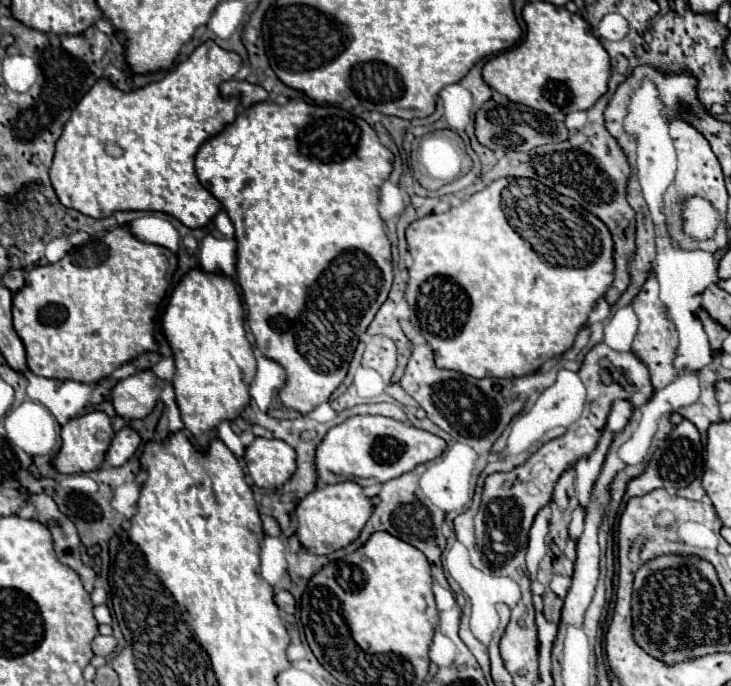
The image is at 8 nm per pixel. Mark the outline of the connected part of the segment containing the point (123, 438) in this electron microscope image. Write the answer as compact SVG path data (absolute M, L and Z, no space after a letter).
M131 426L121 428L113 438L109 452L105 454L105 462L109 466L123 466L135 454L139 444L141 444L141 436Z

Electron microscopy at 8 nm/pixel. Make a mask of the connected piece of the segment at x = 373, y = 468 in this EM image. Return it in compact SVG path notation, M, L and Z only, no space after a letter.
M353 416L333 426L317 446L317 474L325 482L329 482L329 472L333 472L361 486L381 484L441 456L445 446L443 438L387 416Z

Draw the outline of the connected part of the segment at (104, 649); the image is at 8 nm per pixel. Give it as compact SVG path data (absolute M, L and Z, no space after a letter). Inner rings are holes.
M97 636L93 640L93 652L97 656L109 656L115 650L115 646L117 646L115 636Z

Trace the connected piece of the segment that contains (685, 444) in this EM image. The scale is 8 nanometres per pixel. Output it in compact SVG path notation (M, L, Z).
M683 420L679 426L673 428L669 440L661 448L655 450L653 458L649 460L647 470L641 476L637 476L637 478L633 478L629 482L625 498L623 498L623 504L627 502L627 498L643 496L643 494L649 494L649 492L653 492L657 488L665 488L665 490L685 488L695 478L699 478L701 472L703 472L703 446L701 446L699 432L697 432L697 428L689 420Z

